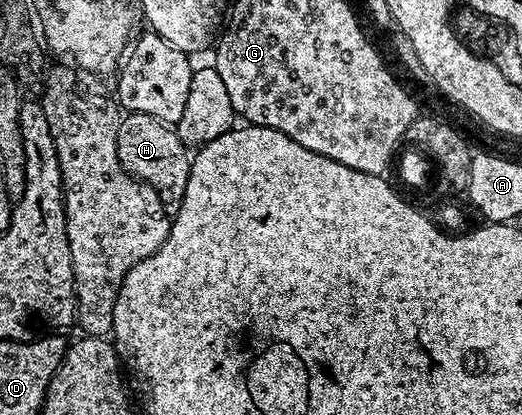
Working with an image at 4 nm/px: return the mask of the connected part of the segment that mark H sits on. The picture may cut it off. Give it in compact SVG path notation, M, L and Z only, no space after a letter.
M126 113L118 122L116 147L118 158L124 168L143 185L153 187L156 195L160 195L160 203L166 208L167 213L177 213L184 199L184 191L188 187L192 153L179 139L176 129L152 115Z

